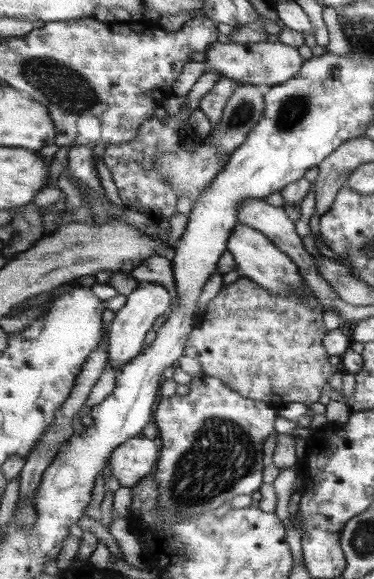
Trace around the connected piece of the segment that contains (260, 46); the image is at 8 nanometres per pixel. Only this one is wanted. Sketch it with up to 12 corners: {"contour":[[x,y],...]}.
{"contour":[[282,42],[209,44],[203,63],[186,63],[173,85],[188,93],[208,69],[264,89],[303,69]]}

